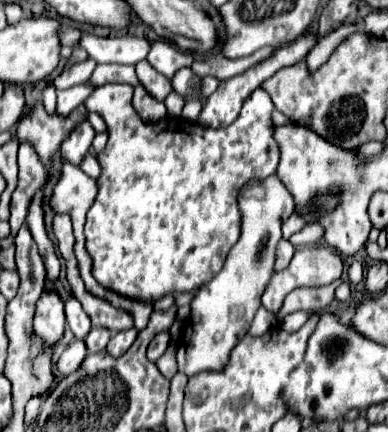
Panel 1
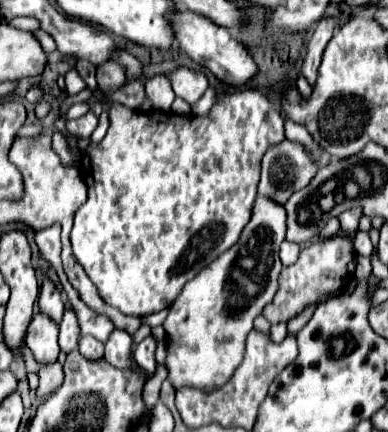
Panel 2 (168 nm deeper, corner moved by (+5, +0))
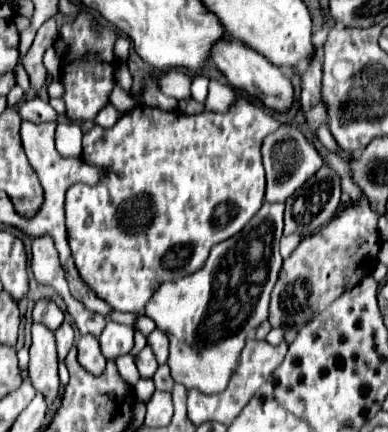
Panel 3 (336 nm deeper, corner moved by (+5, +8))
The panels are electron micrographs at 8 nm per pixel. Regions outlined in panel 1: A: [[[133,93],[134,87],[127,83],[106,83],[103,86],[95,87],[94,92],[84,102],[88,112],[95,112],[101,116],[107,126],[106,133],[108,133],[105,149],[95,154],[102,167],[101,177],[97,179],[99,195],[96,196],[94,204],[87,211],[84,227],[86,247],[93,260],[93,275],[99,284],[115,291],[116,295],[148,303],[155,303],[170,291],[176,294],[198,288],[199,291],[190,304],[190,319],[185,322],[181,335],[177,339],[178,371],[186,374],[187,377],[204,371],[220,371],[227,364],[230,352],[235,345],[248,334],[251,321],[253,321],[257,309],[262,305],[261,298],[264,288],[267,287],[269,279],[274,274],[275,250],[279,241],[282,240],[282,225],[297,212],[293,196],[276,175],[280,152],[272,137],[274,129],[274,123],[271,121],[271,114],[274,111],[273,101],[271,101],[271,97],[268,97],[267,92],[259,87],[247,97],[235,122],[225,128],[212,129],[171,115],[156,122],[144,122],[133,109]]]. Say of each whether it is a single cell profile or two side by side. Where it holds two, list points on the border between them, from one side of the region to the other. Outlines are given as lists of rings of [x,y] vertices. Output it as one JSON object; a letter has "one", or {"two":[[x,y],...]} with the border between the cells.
{"A":{"two":[[275,174],[251,179],[238,190],[239,235],[222,268],[198,288]]}}

